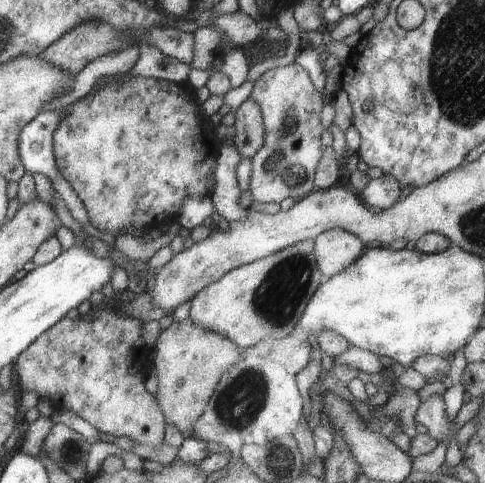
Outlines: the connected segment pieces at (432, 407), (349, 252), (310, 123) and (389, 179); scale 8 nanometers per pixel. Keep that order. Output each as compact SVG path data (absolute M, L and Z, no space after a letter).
M431 394L426 400L420 401L414 420L424 425L428 429L427 434L438 443L448 438L452 428L446 416L446 404L442 394Z
M340 228L326 230L314 239L314 256L323 279L328 280L360 258L367 247L358 236Z
M290 64L273 68L264 72L258 80L254 82L254 89L250 98L260 106L264 124L264 145L252 160L252 175L248 192L252 192L252 200L259 204L280 203L286 198L293 198L300 201L315 190L315 173L317 162L322 159L323 145L321 142L322 133L325 131L320 121L322 108L325 102L315 86L312 85L307 70L300 64Z
M383 175L366 184L366 188L359 192L358 196L364 200L364 204L380 208L382 211L394 206L400 200L403 191L400 182L394 176Z

